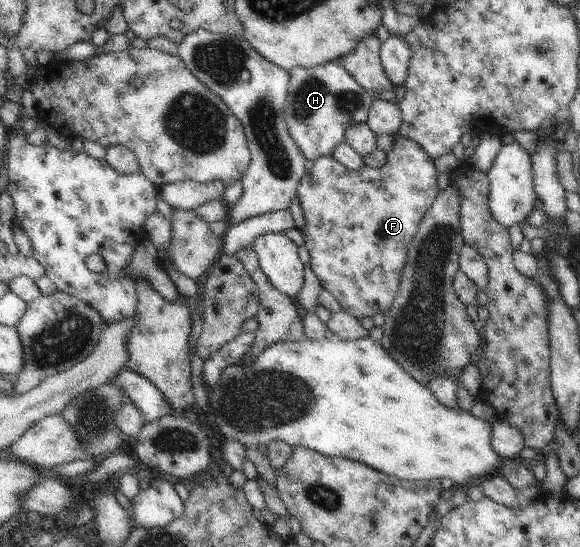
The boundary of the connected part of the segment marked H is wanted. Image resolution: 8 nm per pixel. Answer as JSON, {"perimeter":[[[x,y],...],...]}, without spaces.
{"perimeter":[[[338,60],[325,63],[318,67],[293,67],[290,71],[290,83],[284,104],[285,120],[289,132],[295,139],[301,152],[309,163],[323,155],[330,155],[332,150],[344,141],[346,128],[352,124],[363,124],[368,121],[368,112],[373,97],[345,70]]]}

